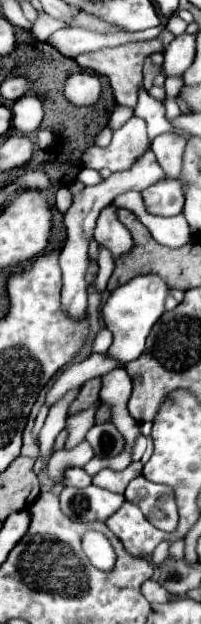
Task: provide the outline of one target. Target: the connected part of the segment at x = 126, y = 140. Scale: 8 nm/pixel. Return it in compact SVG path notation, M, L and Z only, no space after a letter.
M132 116L124 126L114 130L110 146L86 150L82 154L82 164L92 170L126 170L126 166L130 166L130 162L134 162L138 154L144 154L146 148L150 148L146 134L146 122L138 116Z

